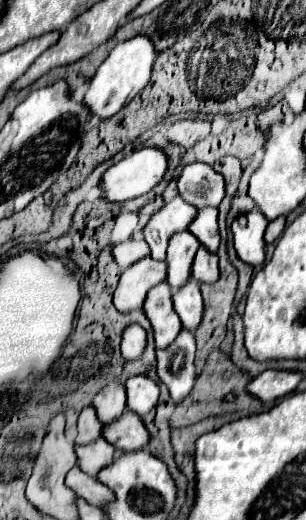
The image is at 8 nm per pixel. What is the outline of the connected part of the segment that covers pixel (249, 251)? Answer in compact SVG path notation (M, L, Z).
M252 210L248 214L238 216L232 222L232 234L234 234L234 246L238 252L238 258L250 266L258 266L266 258L266 232L268 220L260 210Z

